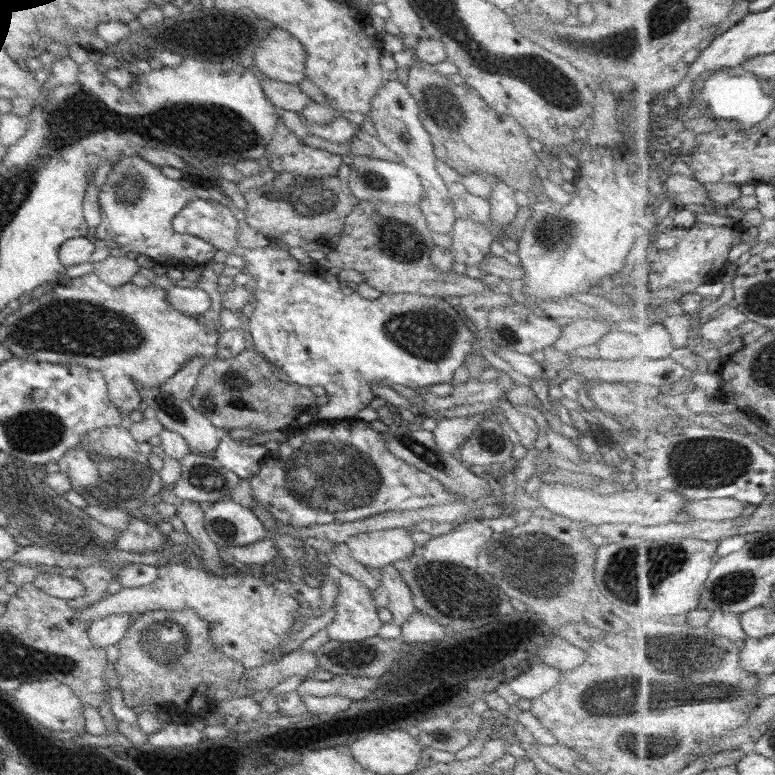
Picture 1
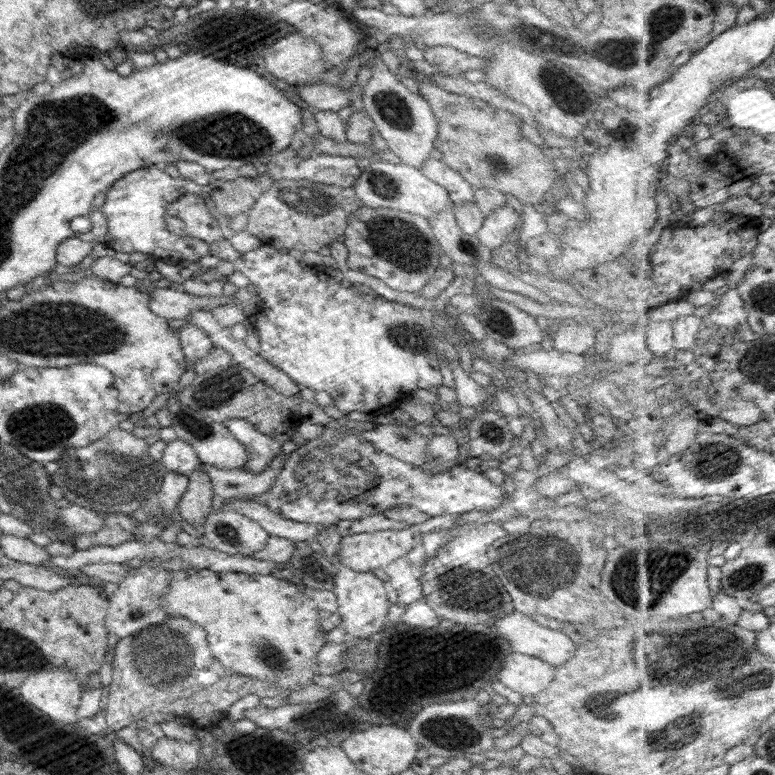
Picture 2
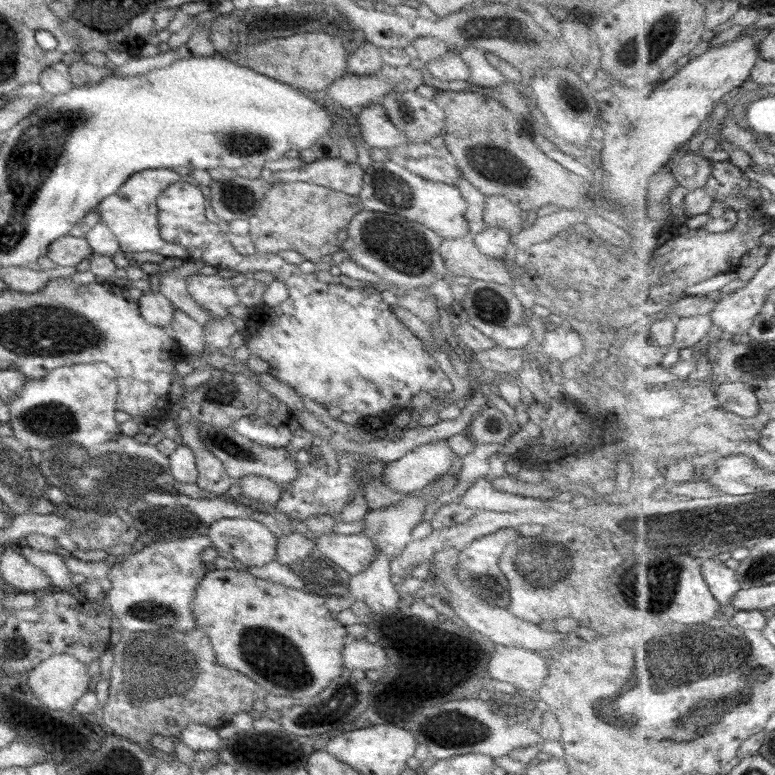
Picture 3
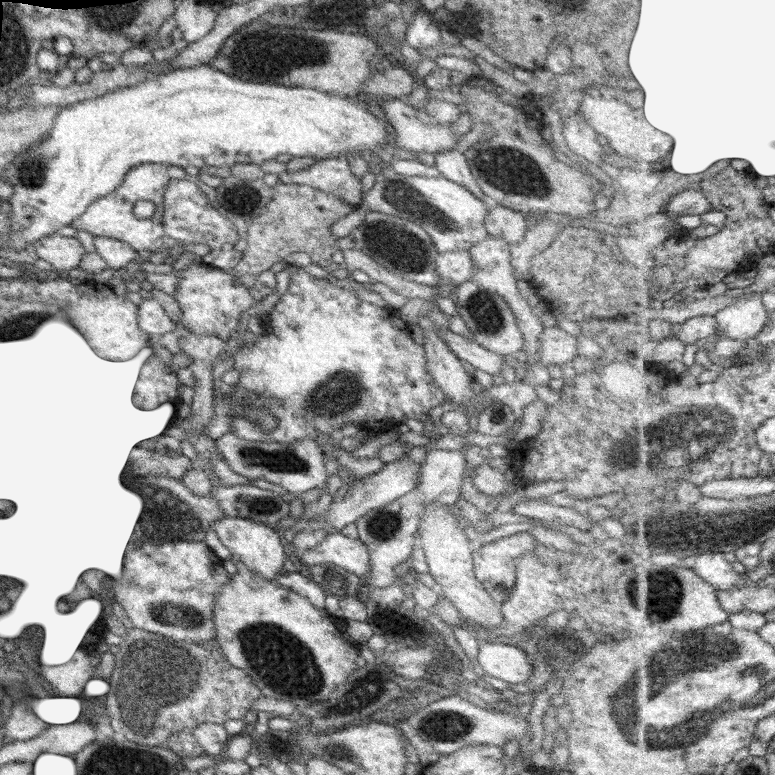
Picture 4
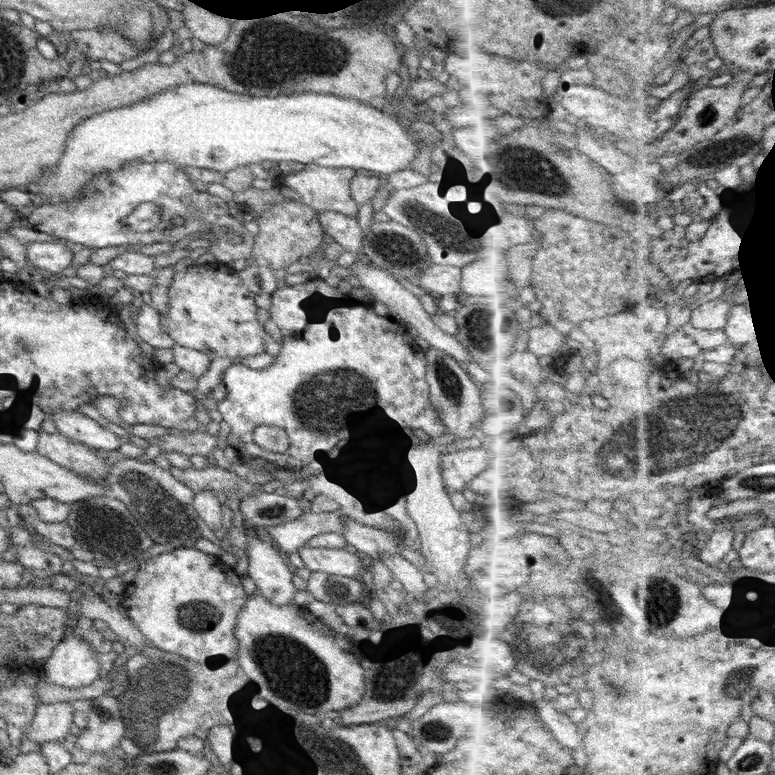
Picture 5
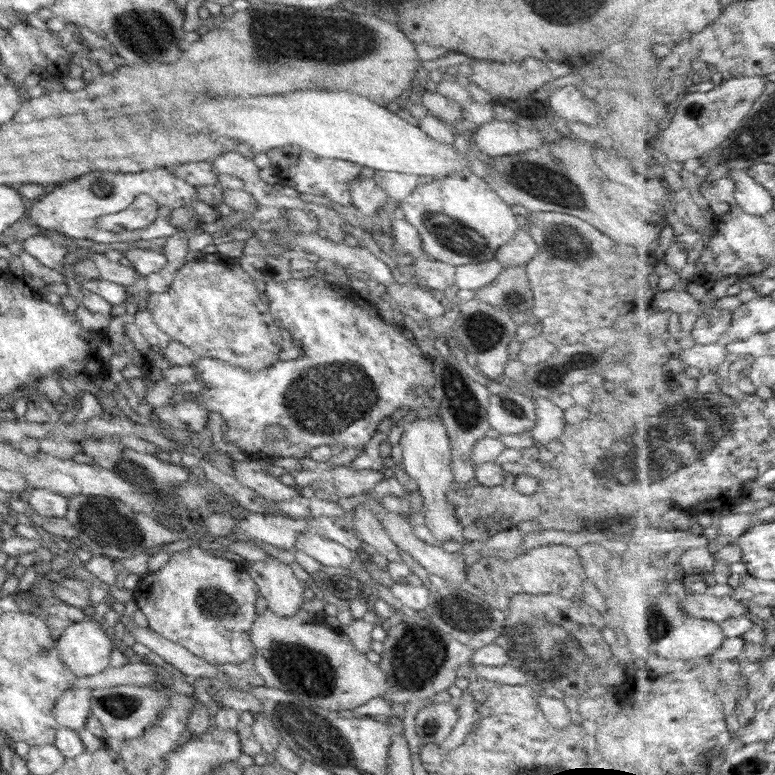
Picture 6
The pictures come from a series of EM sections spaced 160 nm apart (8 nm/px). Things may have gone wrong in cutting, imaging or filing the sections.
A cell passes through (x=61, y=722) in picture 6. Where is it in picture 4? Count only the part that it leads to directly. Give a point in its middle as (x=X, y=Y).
(x=28, y=718)

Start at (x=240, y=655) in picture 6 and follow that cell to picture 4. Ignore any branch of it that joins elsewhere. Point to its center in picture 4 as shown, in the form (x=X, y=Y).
(x=169, y=590)

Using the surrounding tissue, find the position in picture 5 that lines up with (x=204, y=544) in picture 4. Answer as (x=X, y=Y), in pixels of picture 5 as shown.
(x=204, y=550)

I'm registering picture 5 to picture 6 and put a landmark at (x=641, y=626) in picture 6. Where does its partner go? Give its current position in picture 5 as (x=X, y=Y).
(x=641, y=620)

